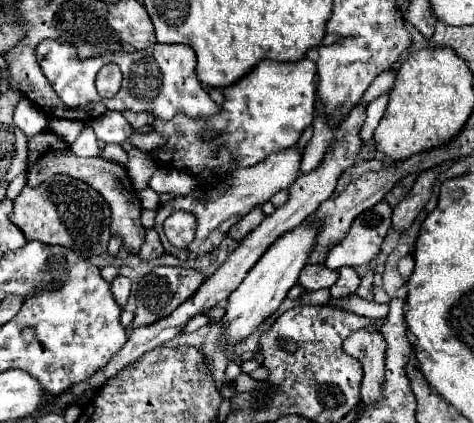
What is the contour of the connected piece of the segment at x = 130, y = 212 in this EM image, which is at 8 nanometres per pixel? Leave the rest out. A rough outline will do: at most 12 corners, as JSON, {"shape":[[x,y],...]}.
{"shape":[[45,130],[29,140],[27,186],[53,174],[91,184],[111,230],[139,252],[141,202],[123,164],[75,156]]}

